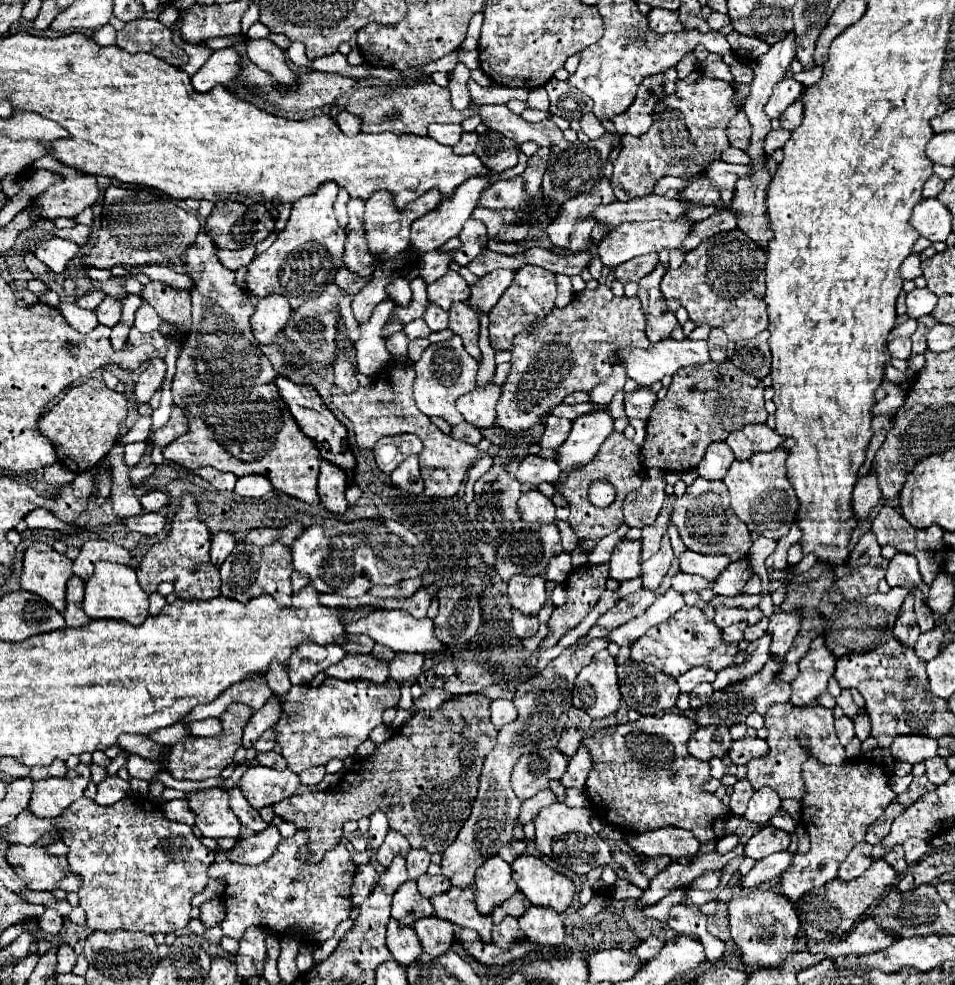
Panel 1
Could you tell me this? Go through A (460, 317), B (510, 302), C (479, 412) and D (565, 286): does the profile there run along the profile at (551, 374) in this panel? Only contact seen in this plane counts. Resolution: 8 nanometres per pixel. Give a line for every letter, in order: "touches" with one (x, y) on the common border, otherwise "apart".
A: apart
B: touches (521, 334)
C: touches (496, 404)
D: touches (567, 304)

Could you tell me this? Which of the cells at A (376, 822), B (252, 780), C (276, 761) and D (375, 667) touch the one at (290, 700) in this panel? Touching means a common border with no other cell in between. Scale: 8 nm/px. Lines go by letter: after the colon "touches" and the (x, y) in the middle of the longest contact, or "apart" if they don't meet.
A: apart
B: touches (292, 770)
C: touches (285, 759)
D: touches (379, 682)

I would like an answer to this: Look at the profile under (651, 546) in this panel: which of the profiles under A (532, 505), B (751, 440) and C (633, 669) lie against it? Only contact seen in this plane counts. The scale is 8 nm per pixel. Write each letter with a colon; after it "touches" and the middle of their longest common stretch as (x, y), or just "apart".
A: apart
B: apart
C: apart

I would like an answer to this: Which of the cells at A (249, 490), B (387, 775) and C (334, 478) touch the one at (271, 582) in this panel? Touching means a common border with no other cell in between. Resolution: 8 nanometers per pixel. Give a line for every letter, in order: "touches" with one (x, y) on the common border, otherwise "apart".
A: apart
B: apart
C: apart

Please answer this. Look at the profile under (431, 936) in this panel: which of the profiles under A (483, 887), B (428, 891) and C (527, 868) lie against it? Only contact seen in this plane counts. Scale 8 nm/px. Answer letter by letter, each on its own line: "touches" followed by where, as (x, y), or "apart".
A: apart
B: apart
C: apart

